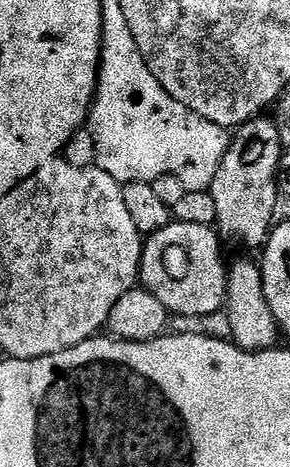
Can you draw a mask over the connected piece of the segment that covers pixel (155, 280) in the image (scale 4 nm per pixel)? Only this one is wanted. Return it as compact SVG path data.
M174 220L163 231L148 234L141 250L140 284L170 314L181 317L209 317L212 313L220 314L225 304L225 283L227 280L227 261L221 258L222 238L210 226L199 223L185 223Z

